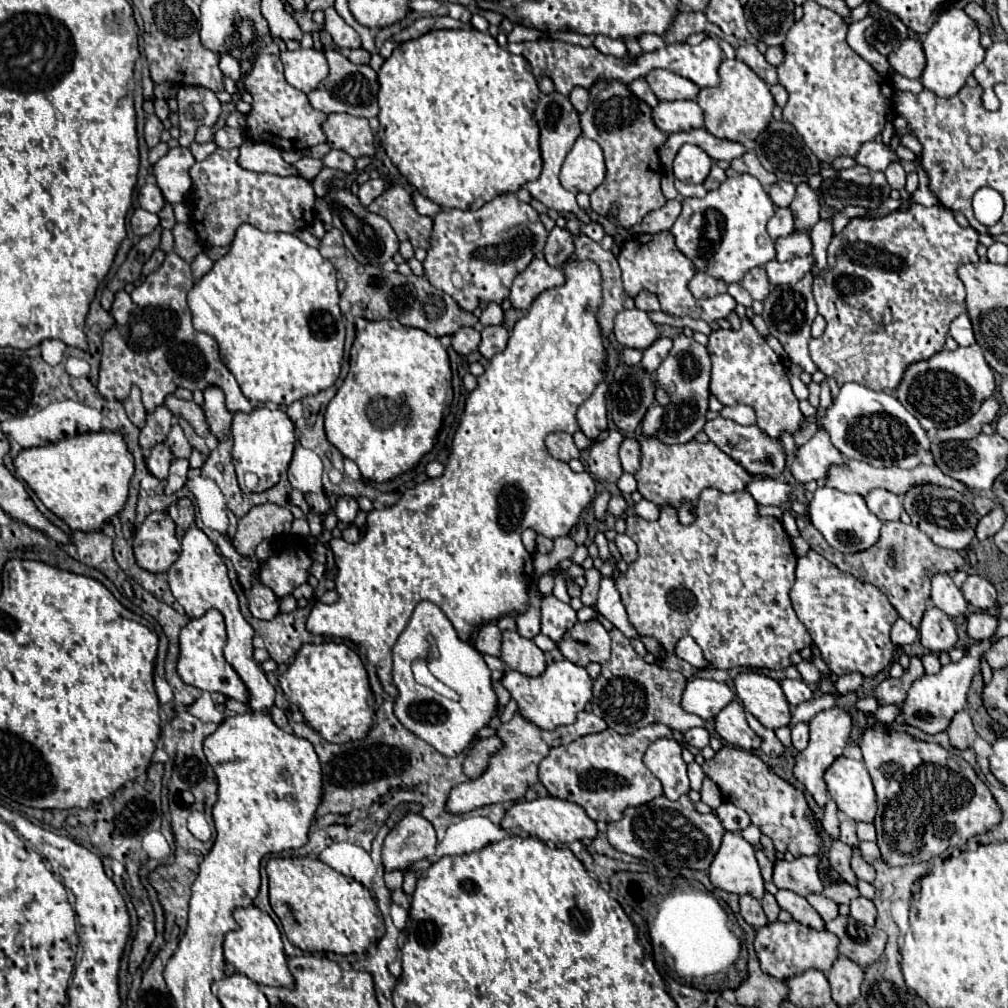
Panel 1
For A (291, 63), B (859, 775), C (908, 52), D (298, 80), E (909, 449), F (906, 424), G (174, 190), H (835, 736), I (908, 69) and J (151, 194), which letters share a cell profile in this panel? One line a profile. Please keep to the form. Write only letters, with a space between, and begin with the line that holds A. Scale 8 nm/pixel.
A D
B
C I
E F
G
H
J

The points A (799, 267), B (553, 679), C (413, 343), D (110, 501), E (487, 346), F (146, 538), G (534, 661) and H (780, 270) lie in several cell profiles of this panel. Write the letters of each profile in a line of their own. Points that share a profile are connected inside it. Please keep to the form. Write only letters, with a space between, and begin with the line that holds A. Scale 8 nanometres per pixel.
A H
B
C
D
E
F
G

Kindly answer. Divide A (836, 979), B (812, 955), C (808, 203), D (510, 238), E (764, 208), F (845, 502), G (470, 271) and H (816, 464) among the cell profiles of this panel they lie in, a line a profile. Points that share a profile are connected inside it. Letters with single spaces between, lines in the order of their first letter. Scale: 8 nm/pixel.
A
B
C
D G
E
F
H

